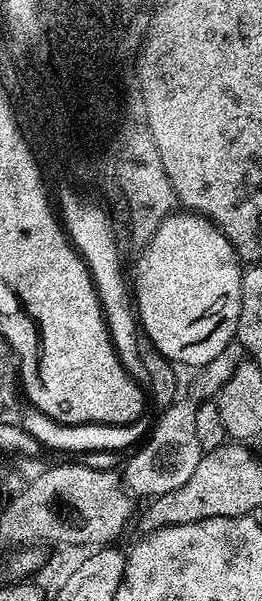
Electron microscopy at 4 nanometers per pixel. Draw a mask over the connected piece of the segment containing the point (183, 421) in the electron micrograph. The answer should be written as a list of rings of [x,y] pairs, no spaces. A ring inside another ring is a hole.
[[[177,400],[170,408],[161,411],[156,424],[153,423],[148,439],[135,451],[137,452],[122,470],[125,489],[133,497],[151,500],[166,492],[176,491],[190,480],[203,458],[204,451],[198,442],[196,406],[193,403]]]

